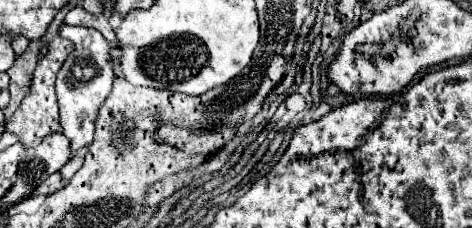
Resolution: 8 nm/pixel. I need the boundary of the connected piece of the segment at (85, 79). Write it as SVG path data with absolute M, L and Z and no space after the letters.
M62 24L58 34L62 38L72 40L76 46L76 50L68 56L68 60L60 68L58 80L56 80L62 134L70 140L70 150L72 150L72 158L74 158L80 148L92 144L96 112L98 112L100 104L106 100L108 92L112 90L114 74L112 74L112 62L110 62L110 44L104 40L104 36L98 30Z

